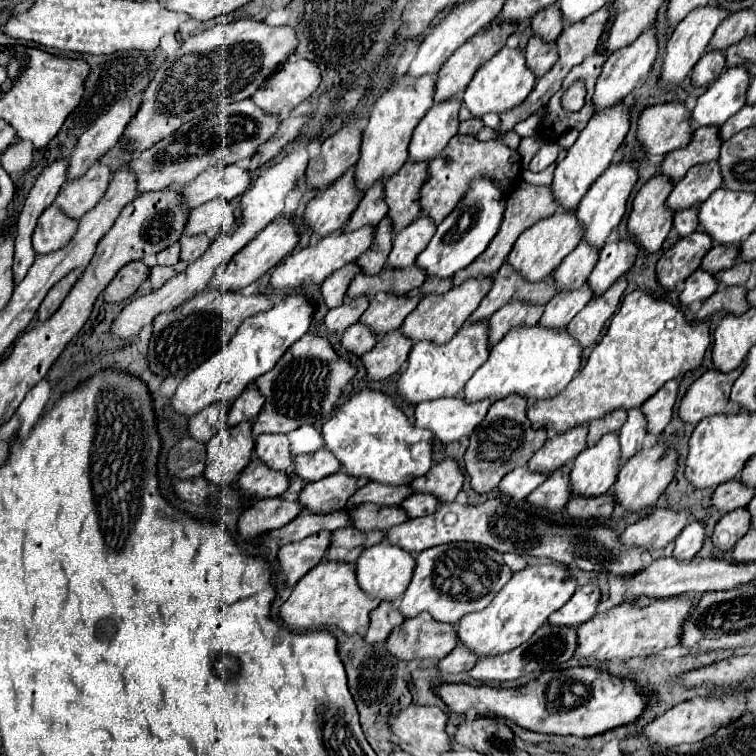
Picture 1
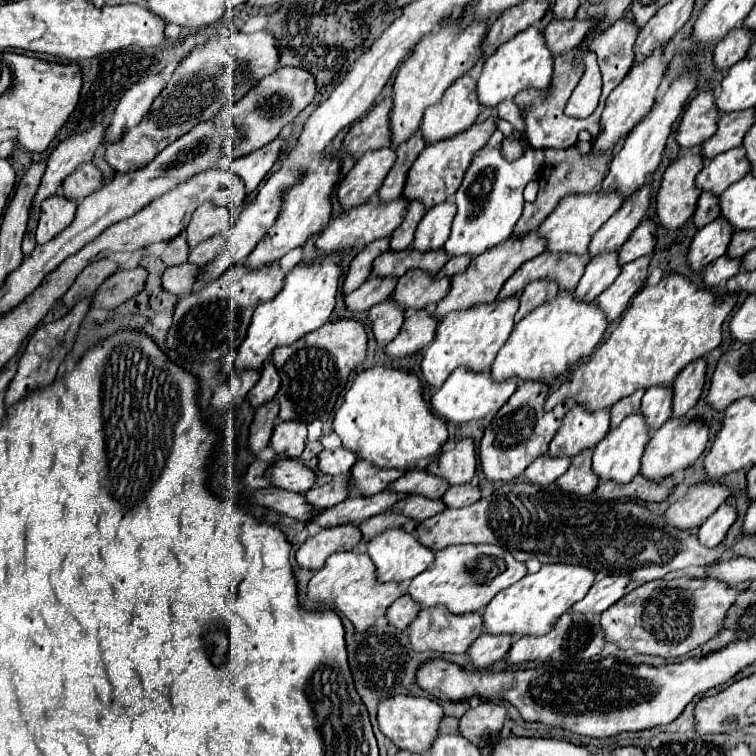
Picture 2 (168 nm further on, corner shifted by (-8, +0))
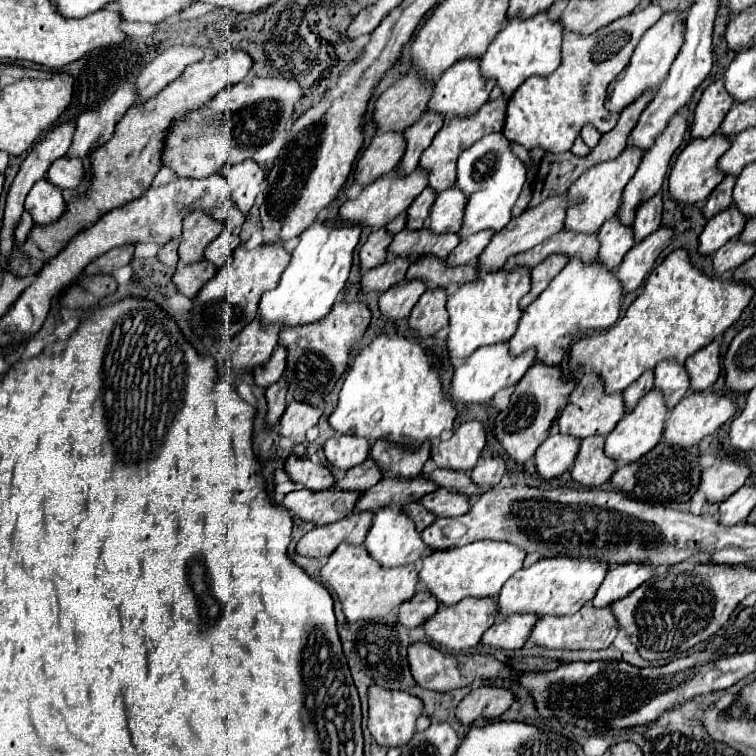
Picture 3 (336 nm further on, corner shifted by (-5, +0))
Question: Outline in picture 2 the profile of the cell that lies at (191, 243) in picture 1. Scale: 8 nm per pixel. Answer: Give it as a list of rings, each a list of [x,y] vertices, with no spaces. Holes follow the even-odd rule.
[[[217,234],[217,236],[201,242],[197,248],[193,248],[191,254],[189,254],[189,262],[191,262],[191,264],[197,264],[197,266],[203,266],[203,264],[207,264],[211,258],[215,258],[215,254],[217,254],[223,246],[225,246],[225,238],[223,238],[221,234]]]

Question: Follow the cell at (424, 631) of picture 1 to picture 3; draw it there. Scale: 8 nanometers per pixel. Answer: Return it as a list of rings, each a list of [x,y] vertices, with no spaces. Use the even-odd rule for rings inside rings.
[[[466,598],[454,606],[440,604],[438,612],[422,624],[426,636],[448,650],[466,650],[482,640],[482,634],[498,620],[498,602],[494,598]]]

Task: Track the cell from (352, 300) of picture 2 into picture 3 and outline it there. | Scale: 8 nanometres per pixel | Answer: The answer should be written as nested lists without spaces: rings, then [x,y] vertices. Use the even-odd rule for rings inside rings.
[[[392,256],[392,260],[368,270],[362,276],[362,292],[372,292],[372,290],[386,292],[388,288],[392,288],[394,284],[404,280],[408,266],[410,266],[410,258]]]

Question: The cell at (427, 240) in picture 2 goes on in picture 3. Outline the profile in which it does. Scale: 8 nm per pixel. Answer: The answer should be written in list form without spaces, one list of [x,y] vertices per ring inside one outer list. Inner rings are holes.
[[[458,186],[440,192],[432,206],[428,228],[432,232],[458,232],[458,228],[462,226],[464,208],[466,208],[466,194]]]

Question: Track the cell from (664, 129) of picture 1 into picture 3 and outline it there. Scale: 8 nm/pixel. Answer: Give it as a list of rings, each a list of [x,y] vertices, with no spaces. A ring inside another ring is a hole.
[[[716,80],[714,84],[710,84],[704,90],[704,94],[694,110],[692,138],[712,136],[720,128],[724,116],[732,108],[732,104],[734,102],[730,100],[730,94],[724,88],[724,80]]]

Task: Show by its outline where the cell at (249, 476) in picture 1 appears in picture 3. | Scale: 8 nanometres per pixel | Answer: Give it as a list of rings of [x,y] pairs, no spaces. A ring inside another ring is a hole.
[[[290,456],[284,464],[284,470],[300,488],[308,490],[328,490],[336,482],[332,472],[322,462],[314,464],[310,458]]]

